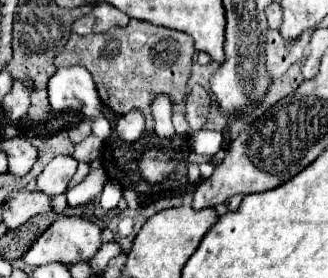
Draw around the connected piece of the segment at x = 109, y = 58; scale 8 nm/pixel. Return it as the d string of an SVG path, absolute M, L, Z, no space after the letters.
M130 20L128 26L124 28L112 28L104 34L88 34L88 36L78 36L72 34L66 48L56 56L56 66L84 66L98 88L100 100L112 108L116 114L128 114L130 110L140 110L146 118L146 134L154 134L154 118L152 118L152 100L158 94L166 94L172 104L180 104L186 98L186 86L192 74L192 60L194 60L194 40L178 30L170 28L160 28L150 22L140 22L140 20Z

